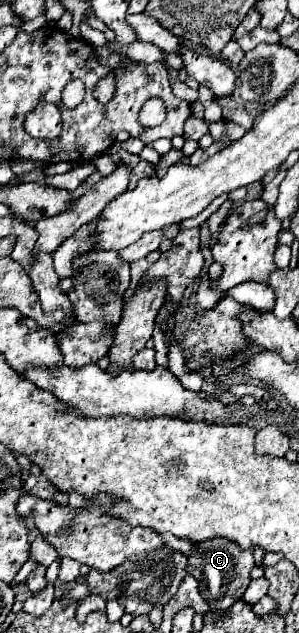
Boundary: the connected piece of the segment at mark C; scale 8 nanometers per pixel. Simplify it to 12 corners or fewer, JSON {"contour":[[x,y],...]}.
{"contour":[[204,539],[188,555],[212,611],[226,611],[250,585],[252,549]]}

